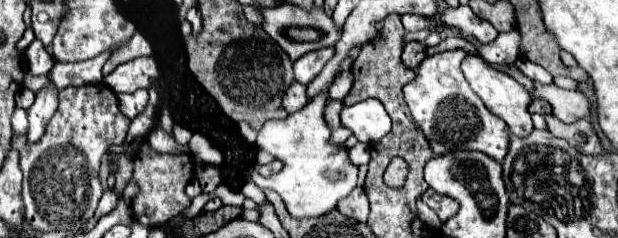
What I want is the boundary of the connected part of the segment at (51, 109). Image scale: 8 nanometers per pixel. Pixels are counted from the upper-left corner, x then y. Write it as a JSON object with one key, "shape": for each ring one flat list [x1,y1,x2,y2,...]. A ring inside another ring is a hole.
{"shape":[[49,81,45,85,45,89,41,89,37,93,35,103,27,111,29,113,29,135,27,135,29,143,39,141,39,137,45,133,45,125,57,111,57,93,59,93,59,89,55,87,53,81]]}

